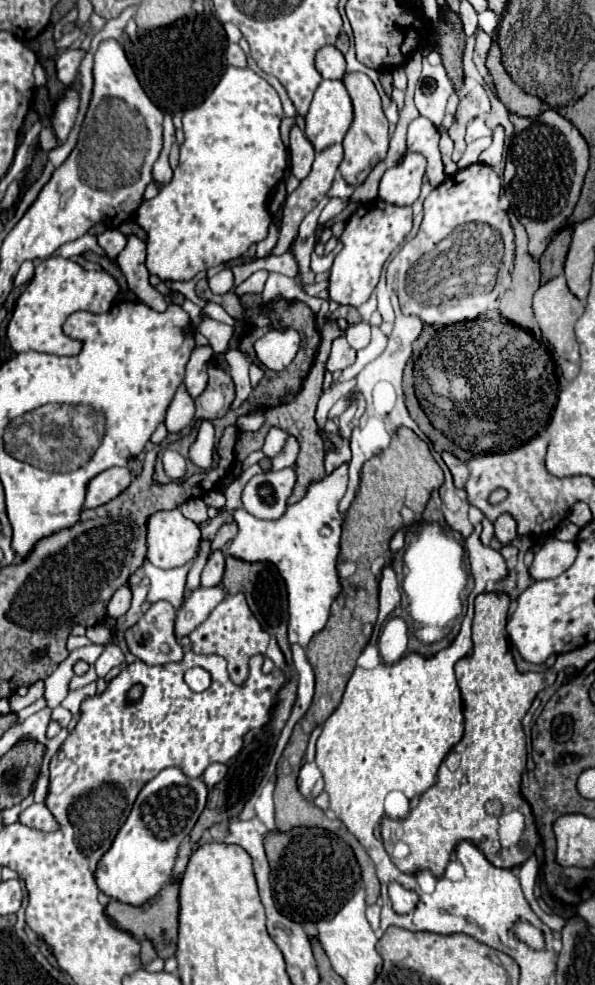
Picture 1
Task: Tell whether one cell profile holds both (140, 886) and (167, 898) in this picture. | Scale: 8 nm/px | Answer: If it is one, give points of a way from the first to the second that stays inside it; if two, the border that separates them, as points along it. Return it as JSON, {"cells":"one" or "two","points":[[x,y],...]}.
{"cells":"two","points":[[111,900],[125,902],[128,905],[133,906],[142,906],[145,902],[148,902],[150,899],[156,897],[156,895],[172,880]]}

